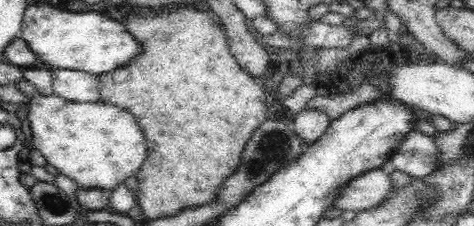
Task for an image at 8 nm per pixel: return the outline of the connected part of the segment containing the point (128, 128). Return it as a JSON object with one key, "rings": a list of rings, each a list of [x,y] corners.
{"rings":[[[51,93],[29,97],[22,113],[29,143],[40,150],[59,174],[72,179],[79,189],[114,191],[128,178],[138,175],[146,158],[146,140],[134,116],[118,106],[104,102],[80,104]]]}

